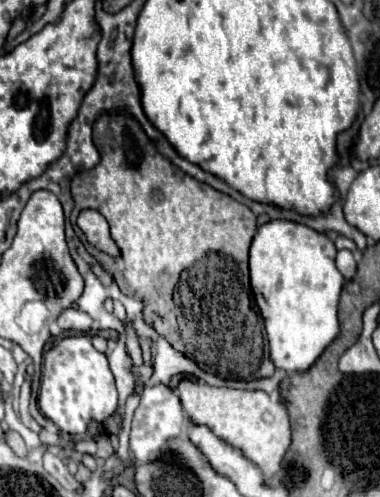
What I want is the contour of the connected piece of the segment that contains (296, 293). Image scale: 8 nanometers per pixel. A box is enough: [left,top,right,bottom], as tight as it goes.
[250,220,344,372]

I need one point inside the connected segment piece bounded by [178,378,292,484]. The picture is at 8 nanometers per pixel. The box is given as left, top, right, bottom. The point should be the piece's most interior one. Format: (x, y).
(250, 420)

